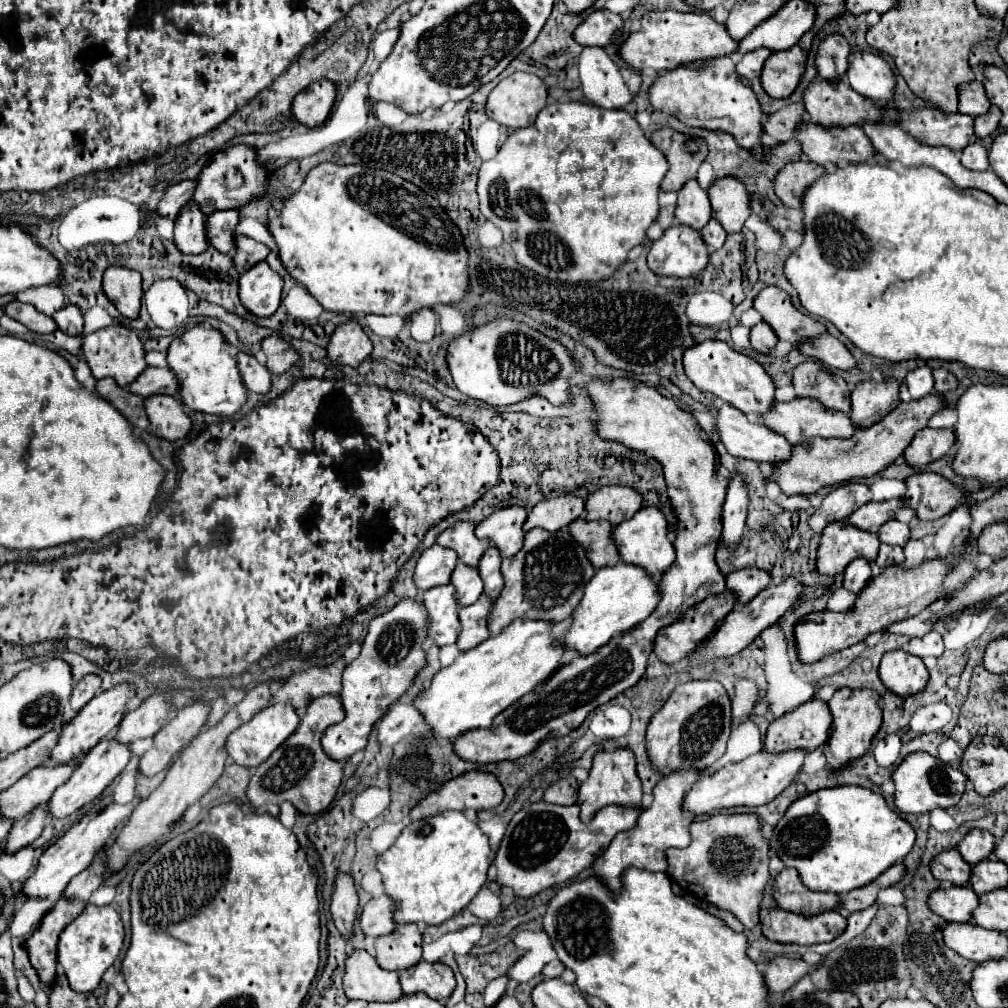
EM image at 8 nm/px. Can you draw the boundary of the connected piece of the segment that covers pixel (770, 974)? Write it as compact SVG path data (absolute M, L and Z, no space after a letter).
M774 958L770 966L764 970L766 984L772 994L786 992L790 986L794 986L802 976L810 974L812 970L818 970L820 962L808 964L802 958Z

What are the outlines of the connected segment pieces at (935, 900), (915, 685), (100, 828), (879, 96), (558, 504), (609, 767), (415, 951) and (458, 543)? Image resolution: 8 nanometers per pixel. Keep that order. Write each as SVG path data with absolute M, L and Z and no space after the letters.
M952 886L948 890L938 888L936 892L932 892L928 904L946 922L962 924L962 922L972 920L972 912L980 904L980 900L978 900L978 894L972 888Z
M904 650L886 652L880 660L878 676L884 686L896 696L908 696L920 692L928 682L928 670L918 656Z
M138 798L130 804L116 804L112 802L108 808L104 808L102 812L98 814L86 814L80 822L76 822L64 836L60 836L42 856L40 856L40 862L38 862L38 868L36 872L26 880L26 886L24 886L24 894L28 898L46 898L46 900L52 900L56 902L64 888L68 886L68 882L80 874L82 870L86 870L90 866L90 862L94 860L94 856L114 838L114 832L116 828L132 814L132 810L138 806Z
M856 52L846 72L850 86L872 100L890 104L896 94L896 78L890 64L880 54Z
M568 494L552 500L542 500L532 510L528 510L524 532L532 528L544 528L548 532L556 532L582 516L584 516L584 500L578 496Z
M616 748L612 752L596 752L590 768L588 780L580 784L578 792L578 806L582 808L580 818L588 822L592 814L608 804L620 804L620 806L638 806L642 802L642 784L636 774L636 760L634 754L626 748Z
M398 924L392 934L376 938L376 960L386 970L404 970L422 960L422 932L416 924Z
M456 522L448 526L438 538L436 544L444 548L452 548L458 554L458 560L466 566L476 568L484 550L488 548L488 540L480 540L474 536L474 524Z

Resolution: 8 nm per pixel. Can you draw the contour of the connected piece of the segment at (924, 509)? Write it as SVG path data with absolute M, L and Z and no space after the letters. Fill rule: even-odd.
M920 472L904 482L904 506L912 508L922 520L938 520L964 500L964 494L940 474Z

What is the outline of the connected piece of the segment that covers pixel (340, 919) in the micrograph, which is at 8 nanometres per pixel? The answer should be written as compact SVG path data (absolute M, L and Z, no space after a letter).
M340 874L336 880L336 892L332 894L330 910L342 938L350 940L354 936L354 922L358 916L358 890L352 882L352 876Z

